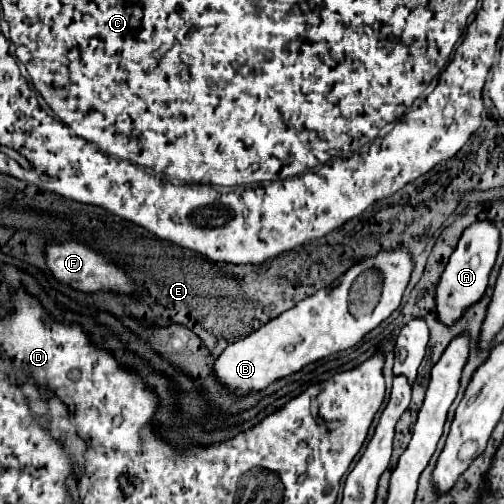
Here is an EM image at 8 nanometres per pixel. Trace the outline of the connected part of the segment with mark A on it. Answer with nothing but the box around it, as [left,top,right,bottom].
[435,221,499,327]

